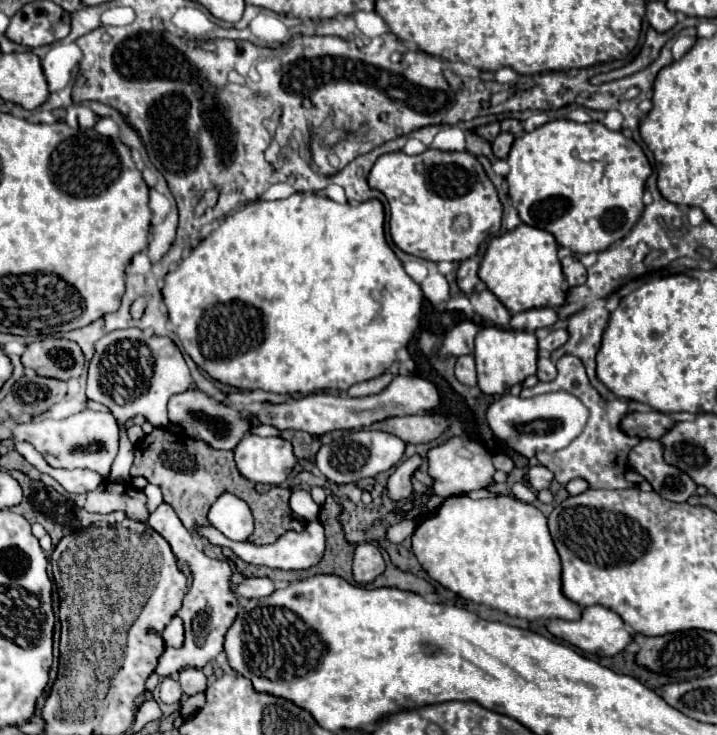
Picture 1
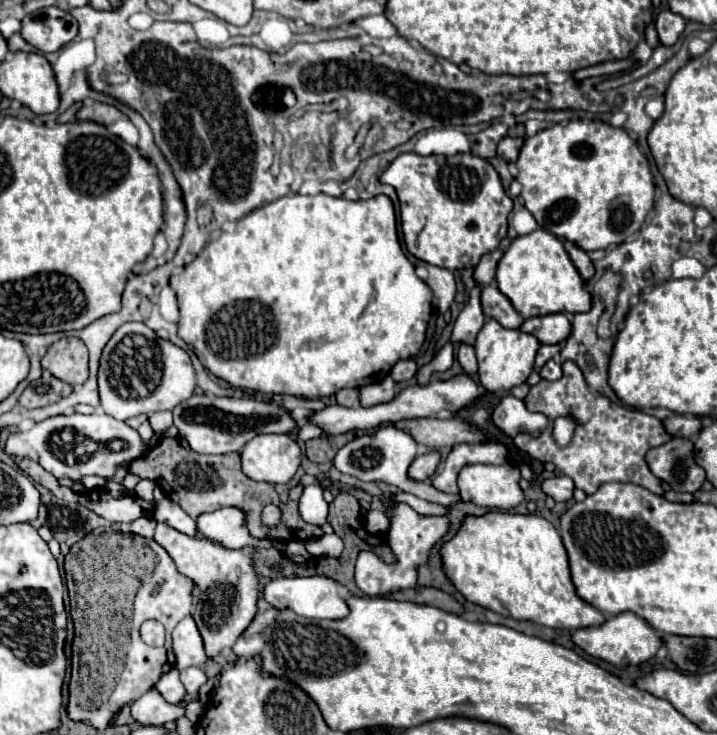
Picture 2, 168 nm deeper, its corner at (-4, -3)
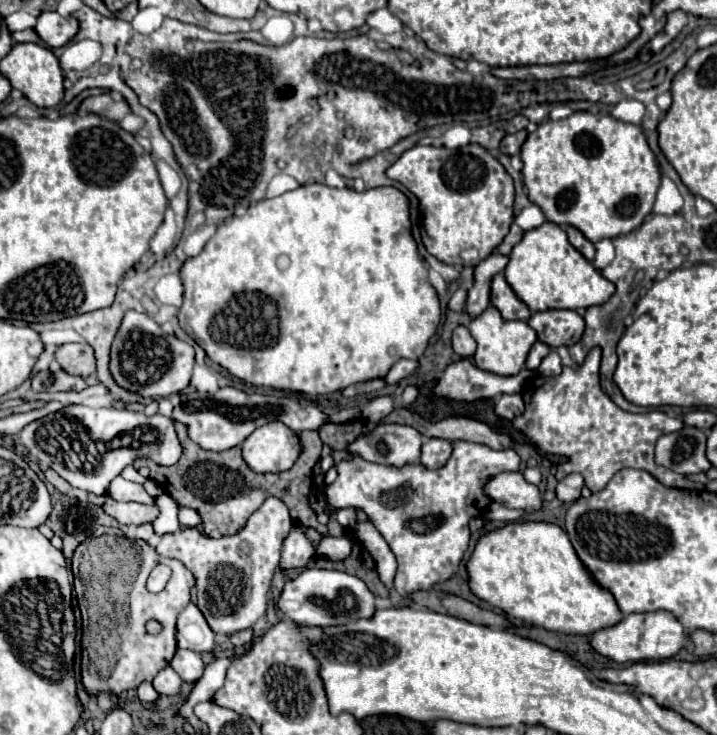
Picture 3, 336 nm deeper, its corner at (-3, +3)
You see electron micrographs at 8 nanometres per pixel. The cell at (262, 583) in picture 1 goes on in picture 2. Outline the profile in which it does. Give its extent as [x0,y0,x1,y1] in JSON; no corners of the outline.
[263,575,349,619]

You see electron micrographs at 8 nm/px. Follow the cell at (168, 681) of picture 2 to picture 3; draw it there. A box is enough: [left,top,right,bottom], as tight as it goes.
[152,667,182,695]

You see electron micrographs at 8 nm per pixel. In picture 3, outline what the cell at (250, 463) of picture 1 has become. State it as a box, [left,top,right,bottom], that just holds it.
[242,421,300,473]

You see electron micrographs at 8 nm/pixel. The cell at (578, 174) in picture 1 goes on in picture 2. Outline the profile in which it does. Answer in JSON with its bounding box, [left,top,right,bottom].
[517,120,655,251]

